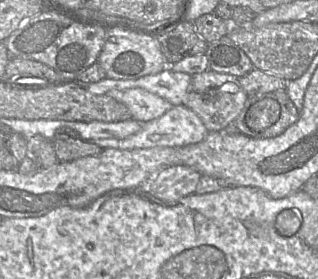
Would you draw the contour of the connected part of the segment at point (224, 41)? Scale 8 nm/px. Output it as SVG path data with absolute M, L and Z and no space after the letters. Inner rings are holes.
M227 36L208 43L205 55L209 62L209 70L214 72L240 78L254 69L249 57Z

